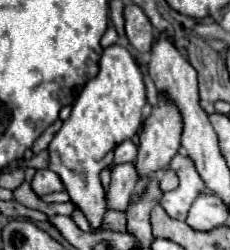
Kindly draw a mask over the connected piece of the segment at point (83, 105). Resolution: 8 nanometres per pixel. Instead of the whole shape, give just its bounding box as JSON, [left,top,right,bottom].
[48,45,146,229]

